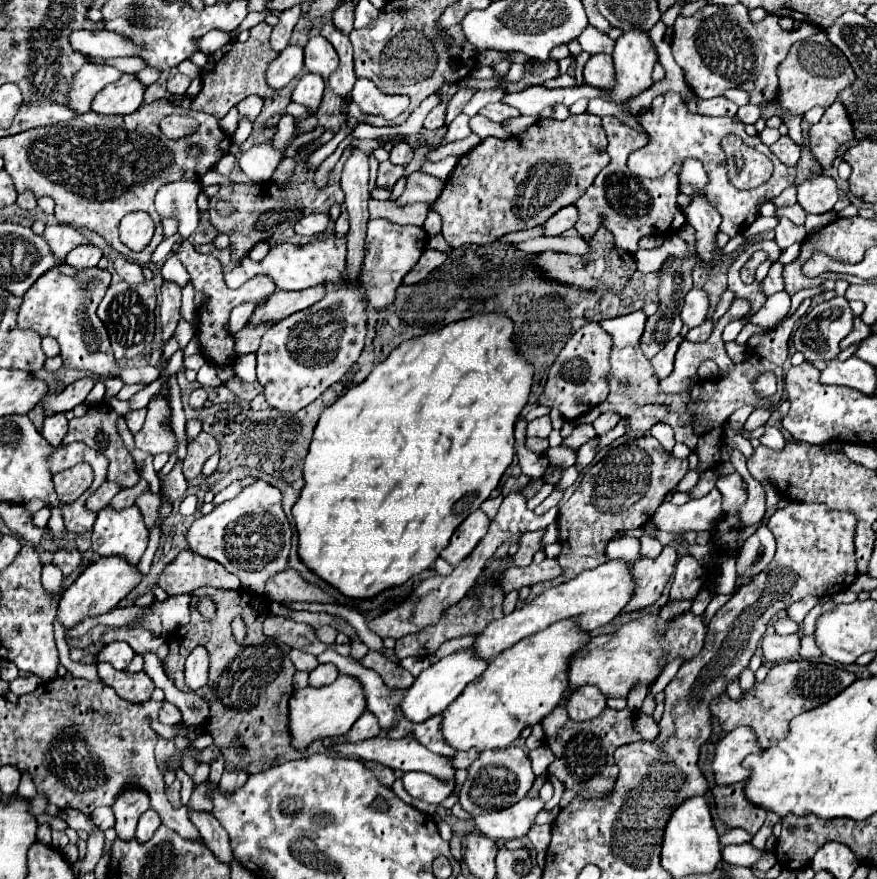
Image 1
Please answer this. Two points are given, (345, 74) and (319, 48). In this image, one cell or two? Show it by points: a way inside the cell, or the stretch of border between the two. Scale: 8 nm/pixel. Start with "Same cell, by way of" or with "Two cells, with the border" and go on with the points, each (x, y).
Two cells, with the border (321, 35), (331, 42), (339, 57), (338, 70), (331, 74), (331, 77), (328, 79)

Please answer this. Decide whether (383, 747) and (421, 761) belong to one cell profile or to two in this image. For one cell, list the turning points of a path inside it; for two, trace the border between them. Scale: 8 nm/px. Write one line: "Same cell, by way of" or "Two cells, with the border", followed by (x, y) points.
Same cell, by way of (411, 760)

